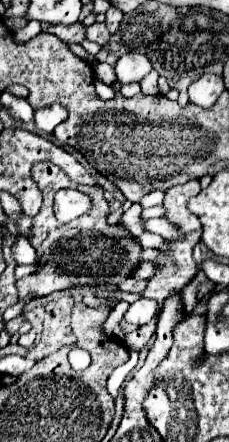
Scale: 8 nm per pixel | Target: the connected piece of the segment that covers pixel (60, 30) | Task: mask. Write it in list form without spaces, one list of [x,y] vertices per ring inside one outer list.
[[[76,22],[72,26],[42,26],[42,30],[56,34],[66,44],[82,44],[86,40],[86,26],[82,22]]]

